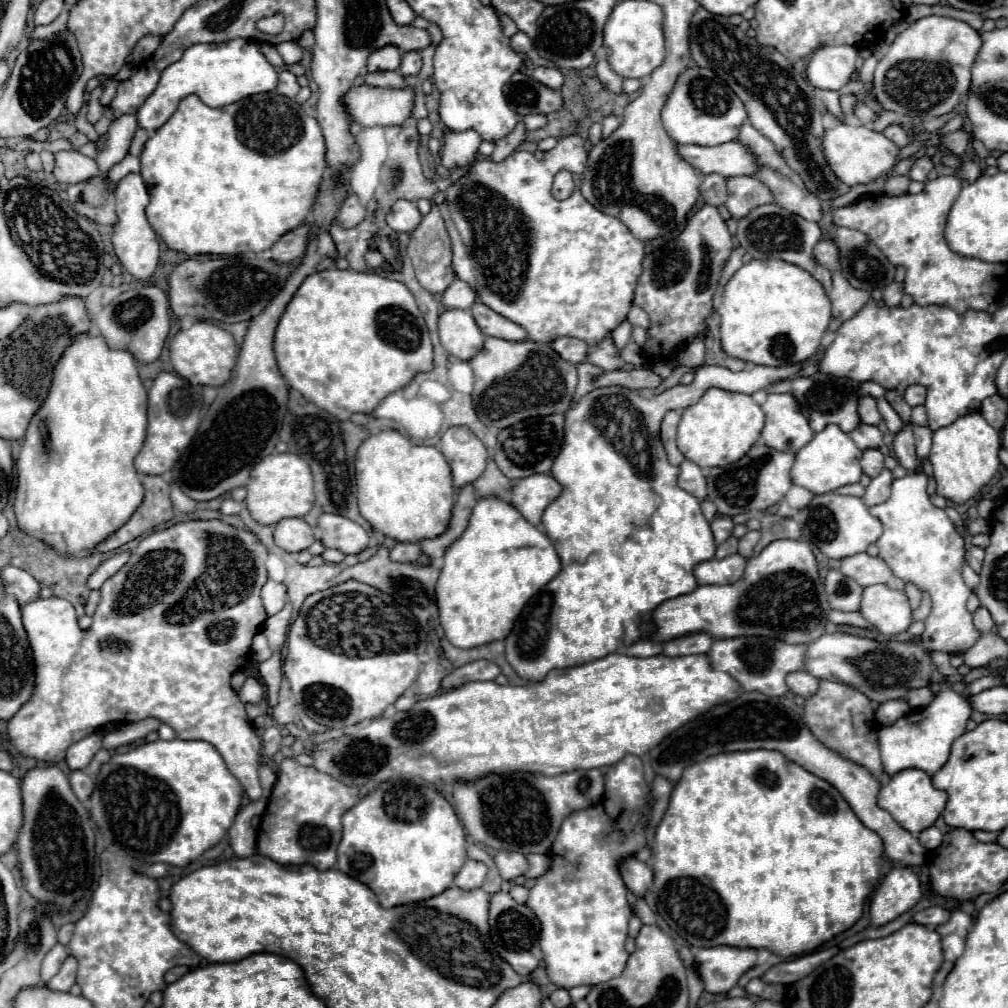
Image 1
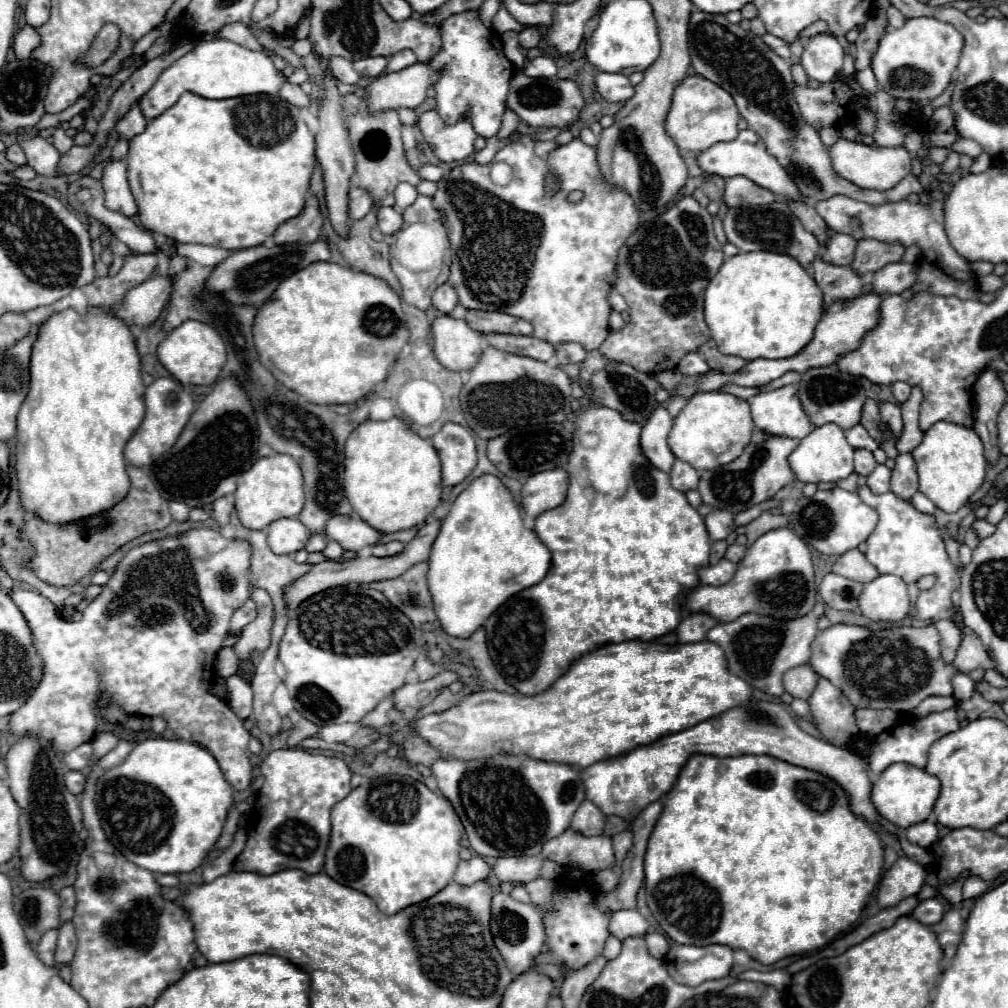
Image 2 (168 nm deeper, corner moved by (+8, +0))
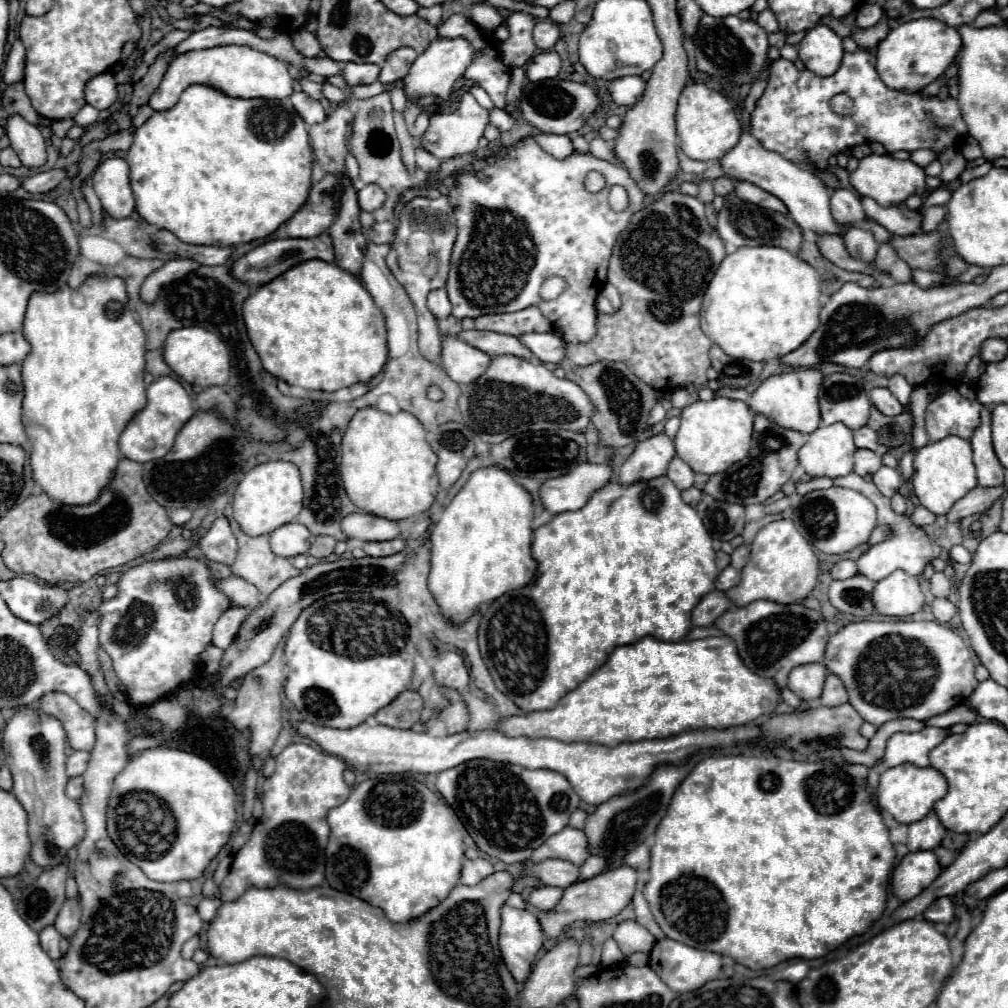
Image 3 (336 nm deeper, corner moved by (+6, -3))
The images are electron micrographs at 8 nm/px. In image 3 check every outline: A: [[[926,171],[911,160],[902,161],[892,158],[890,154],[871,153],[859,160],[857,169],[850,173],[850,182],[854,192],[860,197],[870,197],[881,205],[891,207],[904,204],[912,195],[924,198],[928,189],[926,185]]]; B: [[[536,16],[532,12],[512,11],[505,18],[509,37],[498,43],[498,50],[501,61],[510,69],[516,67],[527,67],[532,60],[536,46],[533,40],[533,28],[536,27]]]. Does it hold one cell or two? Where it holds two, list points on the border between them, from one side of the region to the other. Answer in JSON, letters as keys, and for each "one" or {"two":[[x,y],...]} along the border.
{"A":"one","B":"one"}

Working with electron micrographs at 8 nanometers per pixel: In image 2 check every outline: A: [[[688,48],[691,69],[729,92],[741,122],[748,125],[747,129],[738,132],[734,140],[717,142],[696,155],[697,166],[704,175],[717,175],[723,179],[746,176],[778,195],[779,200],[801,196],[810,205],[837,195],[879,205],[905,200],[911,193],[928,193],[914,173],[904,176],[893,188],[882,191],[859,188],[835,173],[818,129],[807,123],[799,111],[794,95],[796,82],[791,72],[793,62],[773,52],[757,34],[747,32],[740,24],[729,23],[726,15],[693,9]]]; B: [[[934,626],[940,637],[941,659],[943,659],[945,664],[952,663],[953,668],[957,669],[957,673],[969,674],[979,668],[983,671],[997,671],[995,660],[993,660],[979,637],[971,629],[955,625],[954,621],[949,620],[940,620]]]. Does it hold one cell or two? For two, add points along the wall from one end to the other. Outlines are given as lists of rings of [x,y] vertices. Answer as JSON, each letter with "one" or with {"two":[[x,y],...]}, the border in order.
{"A":{"two":[[748,127],[760,137],[765,149],[784,169],[801,195]]},"B":{"two":[[961,626],[961,639],[958,649],[951,660],[952,662]]}}

